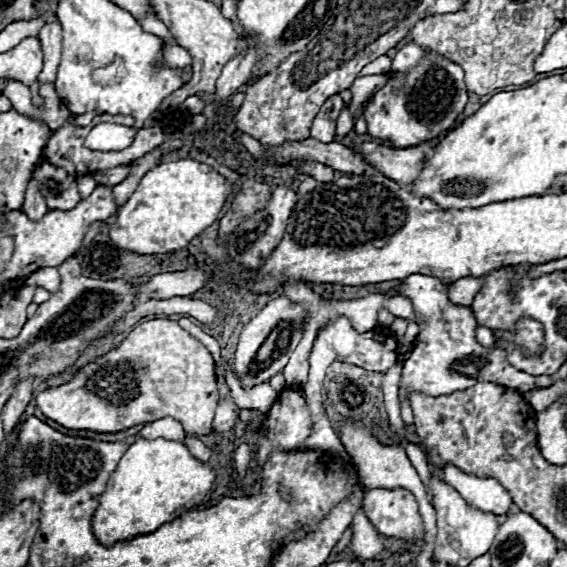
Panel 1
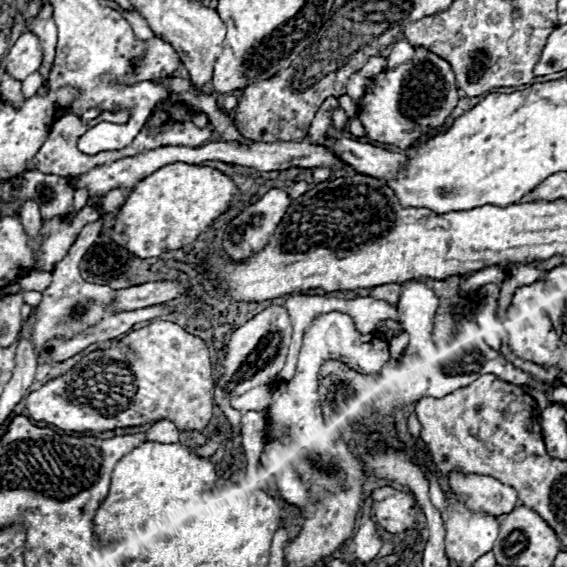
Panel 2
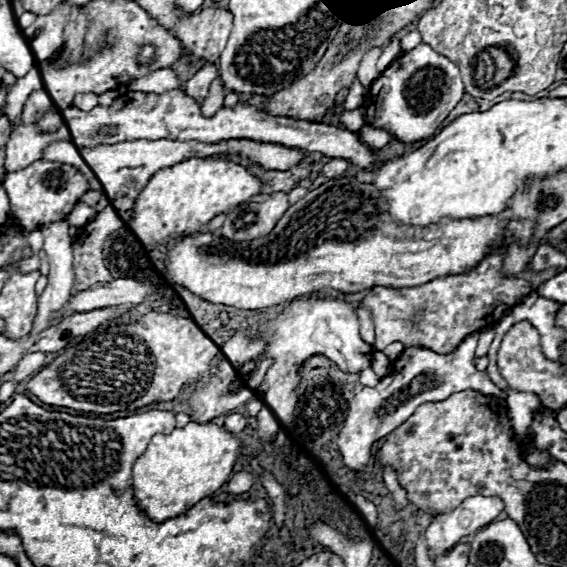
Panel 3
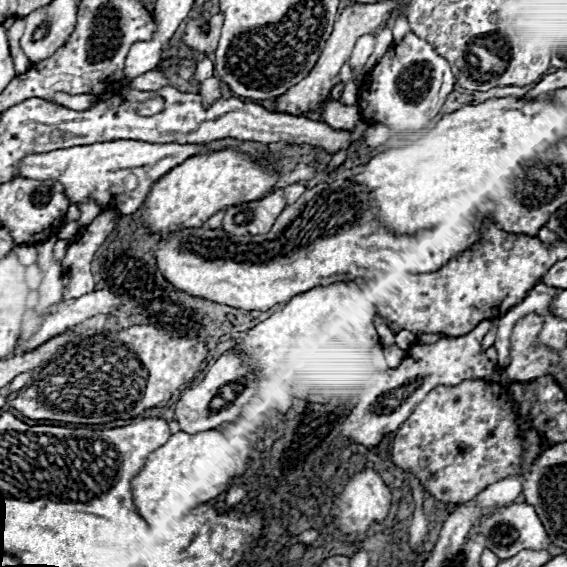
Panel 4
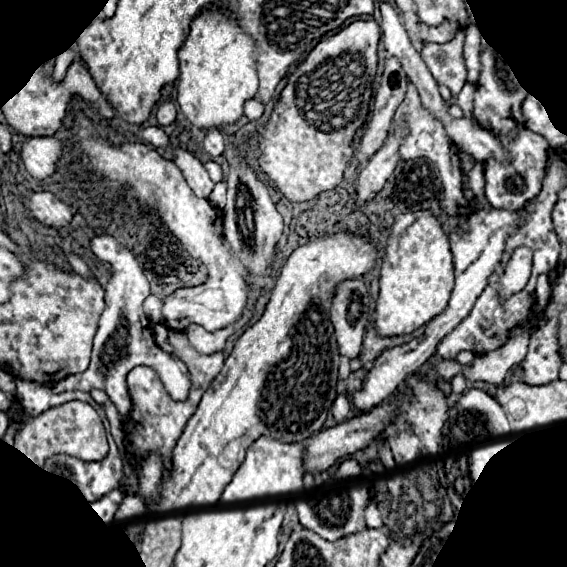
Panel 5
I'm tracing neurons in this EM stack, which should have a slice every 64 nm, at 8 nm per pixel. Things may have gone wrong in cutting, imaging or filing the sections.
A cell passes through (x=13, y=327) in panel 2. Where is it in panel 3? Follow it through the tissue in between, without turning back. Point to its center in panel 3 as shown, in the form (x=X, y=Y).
(x=18, y=304)

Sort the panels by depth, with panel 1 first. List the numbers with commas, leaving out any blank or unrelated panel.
1, 2, 5, 3, 4

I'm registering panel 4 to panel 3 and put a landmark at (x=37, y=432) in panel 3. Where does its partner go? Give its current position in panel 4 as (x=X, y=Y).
(x=31, y=448)

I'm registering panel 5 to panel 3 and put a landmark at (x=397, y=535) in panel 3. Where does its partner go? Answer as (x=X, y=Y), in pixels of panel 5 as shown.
(x=20, y=224)

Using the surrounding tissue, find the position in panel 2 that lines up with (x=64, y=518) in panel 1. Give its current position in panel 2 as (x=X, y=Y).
(x=58, y=521)

